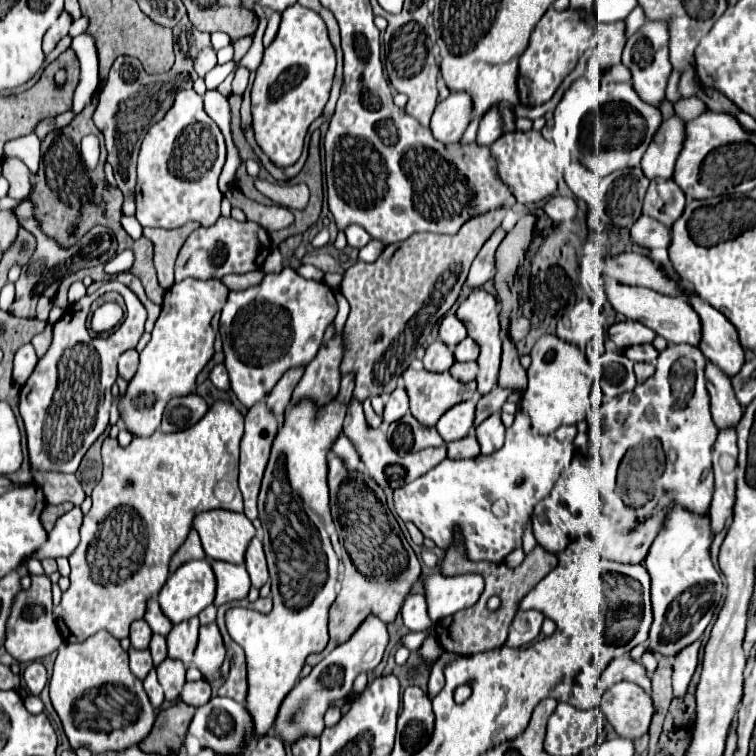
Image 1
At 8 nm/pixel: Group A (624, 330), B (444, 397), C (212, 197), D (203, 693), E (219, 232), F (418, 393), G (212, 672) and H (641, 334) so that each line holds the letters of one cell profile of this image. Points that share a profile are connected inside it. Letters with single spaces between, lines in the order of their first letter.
A H
B F
C
D
E
G

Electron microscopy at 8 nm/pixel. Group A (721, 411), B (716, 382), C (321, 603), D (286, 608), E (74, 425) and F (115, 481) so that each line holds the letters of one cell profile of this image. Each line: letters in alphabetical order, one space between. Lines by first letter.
A B
C D
E
F

